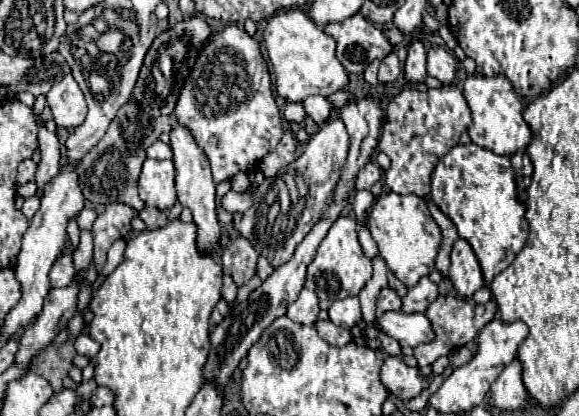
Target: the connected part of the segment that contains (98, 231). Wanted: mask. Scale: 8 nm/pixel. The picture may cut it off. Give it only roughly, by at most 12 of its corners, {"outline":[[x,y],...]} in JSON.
{"outline":[[111,203],[91,229],[93,263],[103,269],[107,249],[131,233],[135,211]]}

